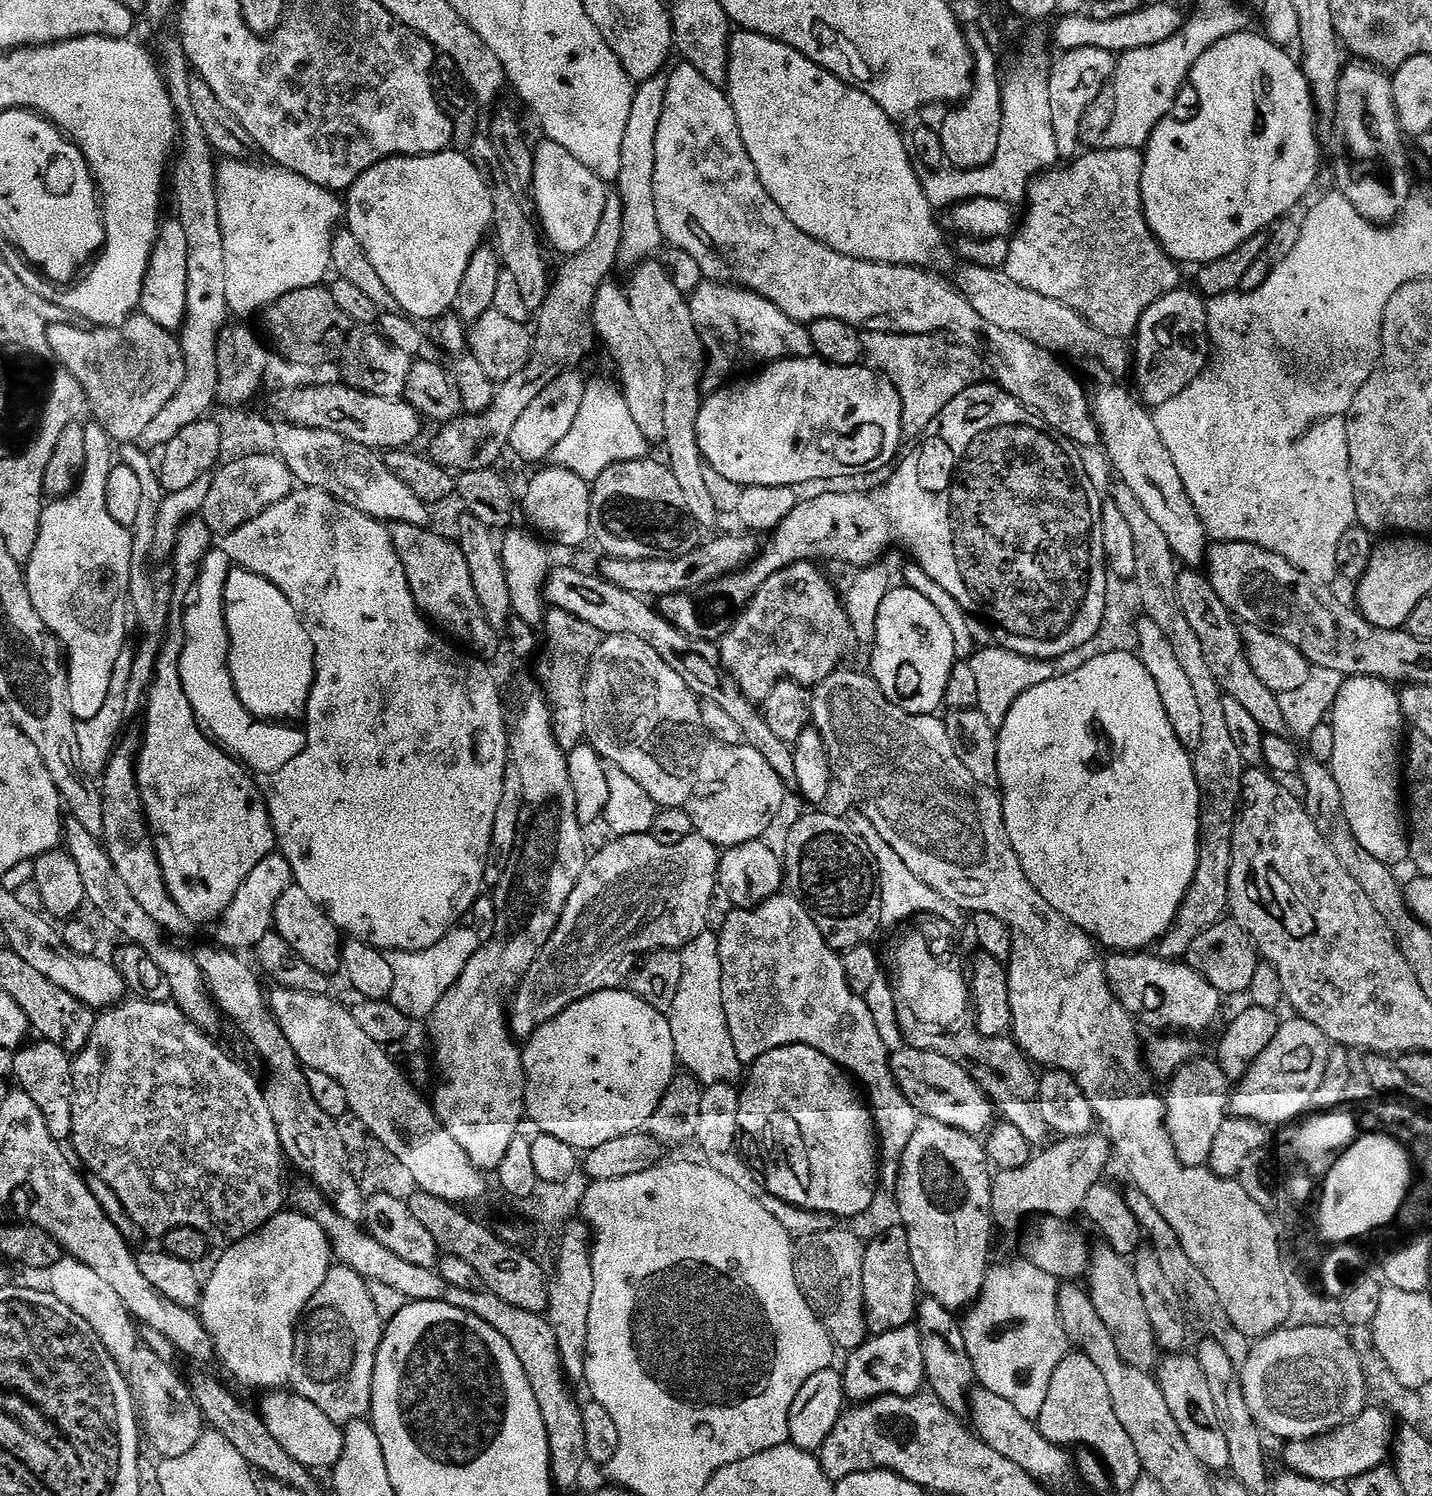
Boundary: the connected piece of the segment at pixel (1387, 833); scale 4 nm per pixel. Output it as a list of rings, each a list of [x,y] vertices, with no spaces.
[[[1347,677],[1342,690],[1338,690],[1330,723],[1334,730],[1332,777],[1338,782],[1338,790],[1342,790],[1342,806],[1354,838],[1378,862],[1389,866],[1405,863],[1409,859],[1409,825],[1402,803],[1402,741],[1406,721],[1397,689],[1378,678]]]

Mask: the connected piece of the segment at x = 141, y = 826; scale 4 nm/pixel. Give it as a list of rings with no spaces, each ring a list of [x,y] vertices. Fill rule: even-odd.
[[[139,735],[126,736],[117,743],[116,751],[113,752],[108,769],[105,770],[102,783],[99,785],[104,827],[102,843],[108,852],[110,862],[114,862],[118,878],[126,882],[130,894],[134,894],[134,902],[138,902],[138,906],[142,906],[142,910],[146,910],[146,914],[154,918],[161,933],[169,937],[188,936],[194,931],[194,925],[190,918],[186,918],[186,914],[182,914],[182,910],[178,910],[178,902],[174,902],[166,886],[156,847],[152,841],[152,831],[149,830],[148,820],[144,816],[144,804],[140,800],[136,762],[142,740]]]

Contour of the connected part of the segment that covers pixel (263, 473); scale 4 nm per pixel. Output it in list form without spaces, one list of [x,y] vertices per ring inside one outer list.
[[[273,454],[248,456],[225,463],[217,469],[211,481],[200,518],[214,536],[237,533],[246,522],[284,501],[296,488],[296,481],[284,460]]]

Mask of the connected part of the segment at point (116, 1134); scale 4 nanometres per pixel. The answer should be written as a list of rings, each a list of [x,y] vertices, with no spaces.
[[[128,998],[107,1010],[101,1011],[99,1015],[97,1015],[96,1025],[90,1034],[90,1038],[86,1042],[86,1046],[81,1052],[75,1053],[72,1061],[72,1105],[74,1106],[74,1126],[72,1127],[72,1138],[70,1141],[70,1148],[73,1148],[71,1148],[71,1151],[74,1153],[74,1156],[74,1151],[76,1151],[77,1157],[75,1156],[75,1159],[79,1161],[81,1165],[84,1163],[85,1166],[89,1168],[87,1171],[91,1173],[91,1175],[97,1176],[102,1182],[106,1182],[106,1186],[110,1186],[110,1190],[114,1190],[114,1194],[118,1194],[118,1198],[122,1202],[126,1214],[132,1221],[134,1221],[137,1229],[139,1229],[143,1235],[145,1232],[148,1236],[162,1238],[167,1232],[174,1230],[175,1228],[193,1228],[207,1238],[209,1245],[216,1246],[216,1244],[220,1244],[219,1246],[227,1246],[230,1244],[237,1244],[238,1241],[247,1236],[253,1236],[263,1224],[268,1224],[270,1222],[270,1218],[274,1218],[279,1212],[285,1211],[286,1184],[284,1188],[284,1168],[286,1169],[286,1157],[282,1150],[282,1146],[280,1145],[278,1130],[274,1126],[274,1117],[270,1114],[270,1106],[264,1097],[264,1089],[261,1081],[256,1081],[238,1061],[231,1060],[231,1058],[228,1057],[227,1054],[224,1053],[212,1040],[215,1039],[190,1023],[186,1018],[186,1014],[182,1014],[182,1010],[177,1008],[175,1004],[171,1002],[167,1004],[151,1004],[145,1000]]]

